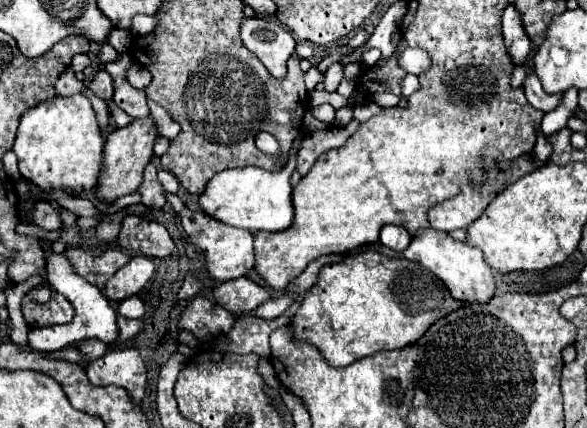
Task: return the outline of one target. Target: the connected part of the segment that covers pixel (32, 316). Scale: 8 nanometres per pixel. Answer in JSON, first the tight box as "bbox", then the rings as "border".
{"bbox":[22,293,74,327],"border":[[[52,293],[50,301],[46,303],[38,303],[32,297],[24,295],[22,315],[30,327],[50,327],[56,323],[70,323],[74,317],[74,307],[60,293]]]}

